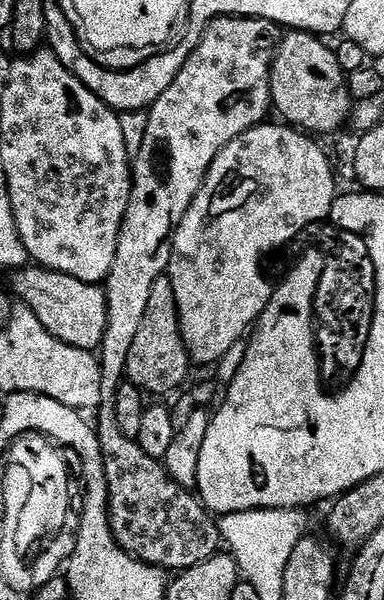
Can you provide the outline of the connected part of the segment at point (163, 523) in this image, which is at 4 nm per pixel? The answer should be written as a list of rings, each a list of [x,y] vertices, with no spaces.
[[[227,16],[216,18],[207,26],[202,39],[188,56],[180,76],[172,80],[172,88],[160,96],[148,110],[148,132],[144,132],[144,144],[140,144],[140,156],[132,159],[132,177],[134,187],[124,212],[124,220],[118,237],[116,260],[108,272],[104,289],[108,306],[108,324],[104,328],[104,340],[97,351],[100,368],[100,396],[102,403],[96,410],[98,422],[96,429],[100,440],[100,452],[104,460],[104,474],[110,497],[110,527],[118,547],[139,558],[150,566],[159,566],[167,572],[181,572],[208,560],[219,553],[223,540],[218,531],[217,521],[202,504],[197,493],[182,487],[170,478],[166,467],[157,458],[148,456],[144,448],[135,439],[120,432],[116,424],[116,392],[126,378],[128,352],[136,341],[136,332],[140,332],[140,320],[148,308],[148,296],[152,293],[152,284],[163,277],[170,268],[171,242],[178,225],[184,220],[192,200],[202,187],[210,165],[216,156],[232,140],[236,140],[253,126],[267,121],[266,113],[271,113],[270,69],[274,55],[280,45],[280,27],[263,18],[235,18]]]

